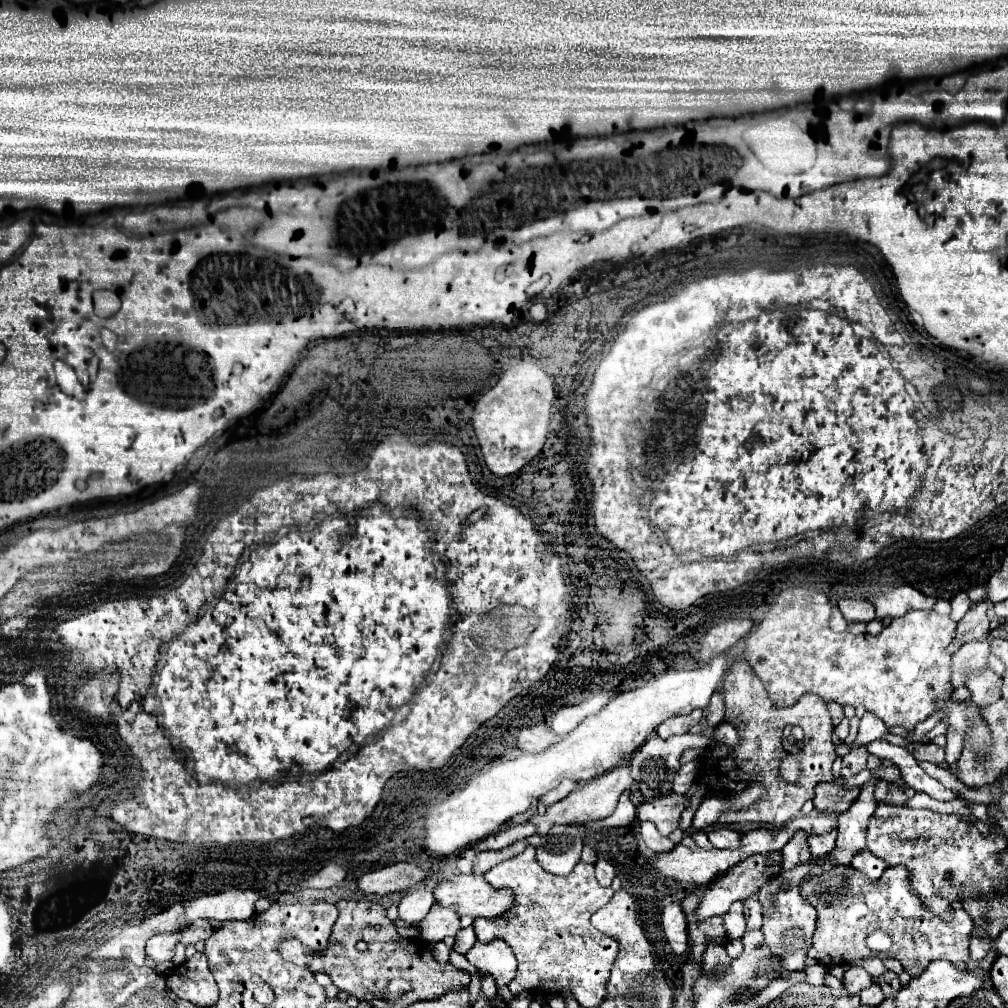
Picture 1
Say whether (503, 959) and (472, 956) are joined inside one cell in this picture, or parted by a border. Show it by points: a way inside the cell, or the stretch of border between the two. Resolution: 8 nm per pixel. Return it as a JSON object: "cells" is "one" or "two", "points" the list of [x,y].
{"cells":"one","points":[[485,949]]}

